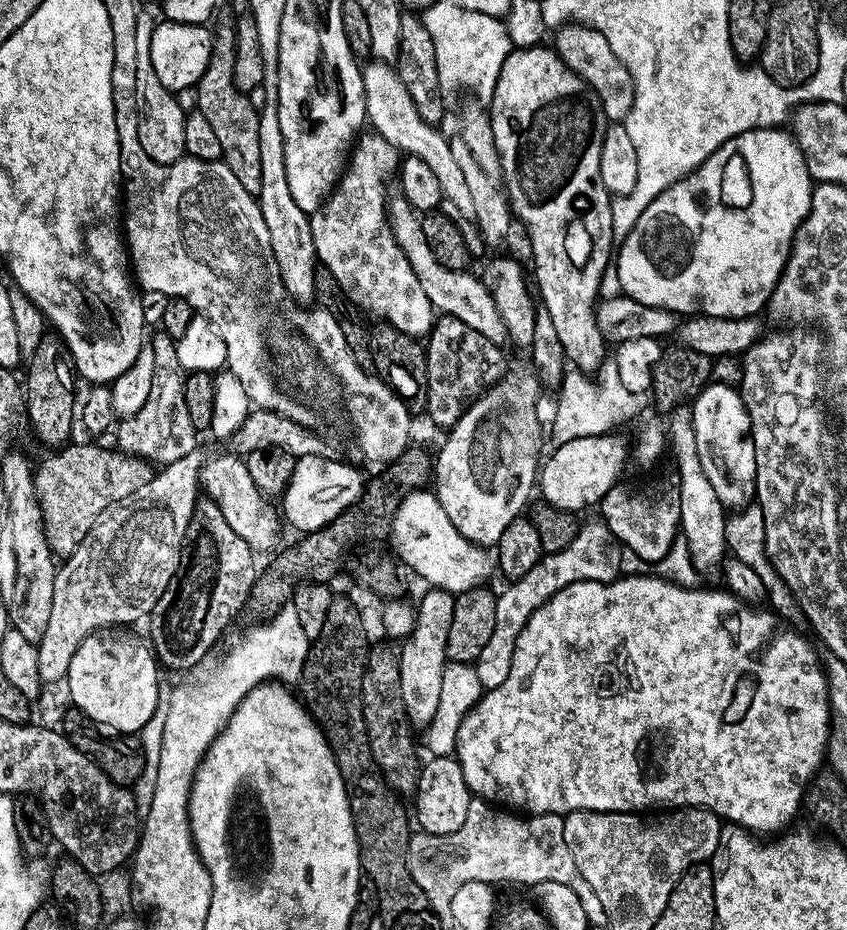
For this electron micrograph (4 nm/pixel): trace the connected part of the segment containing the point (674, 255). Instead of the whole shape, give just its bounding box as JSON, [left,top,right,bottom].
[614,127,814,319]

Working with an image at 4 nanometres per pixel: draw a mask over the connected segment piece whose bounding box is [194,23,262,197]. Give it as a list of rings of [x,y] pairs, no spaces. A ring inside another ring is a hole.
[[[230,23],[220,24],[214,28],[212,37],[212,57],[202,74],[202,78],[196,83],[194,89],[196,95],[195,107],[202,114],[206,114],[206,122],[214,129],[214,135],[218,137],[218,143],[222,146],[222,162],[246,186],[251,196],[259,197],[262,190],[262,150],[258,146],[258,122],[260,114],[257,105],[252,105],[252,96],[236,86],[236,29]]]

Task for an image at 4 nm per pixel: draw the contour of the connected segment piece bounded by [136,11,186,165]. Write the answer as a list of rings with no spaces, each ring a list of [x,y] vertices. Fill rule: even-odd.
[[[141,11],[136,17],[136,41],[138,42],[138,86],[136,87],[136,117],[138,118],[138,142],[142,150],[156,164],[179,164],[185,159],[184,143],[186,130],[184,118],[186,108],[179,104],[177,97],[162,82],[158,82],[158,74],[154,74],[154,66],[150,62],[150,38],[156,29],[157,21],[152,20],[148,12]]]

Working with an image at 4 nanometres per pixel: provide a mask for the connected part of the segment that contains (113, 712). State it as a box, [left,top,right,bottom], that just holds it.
[66,626,162,734]

